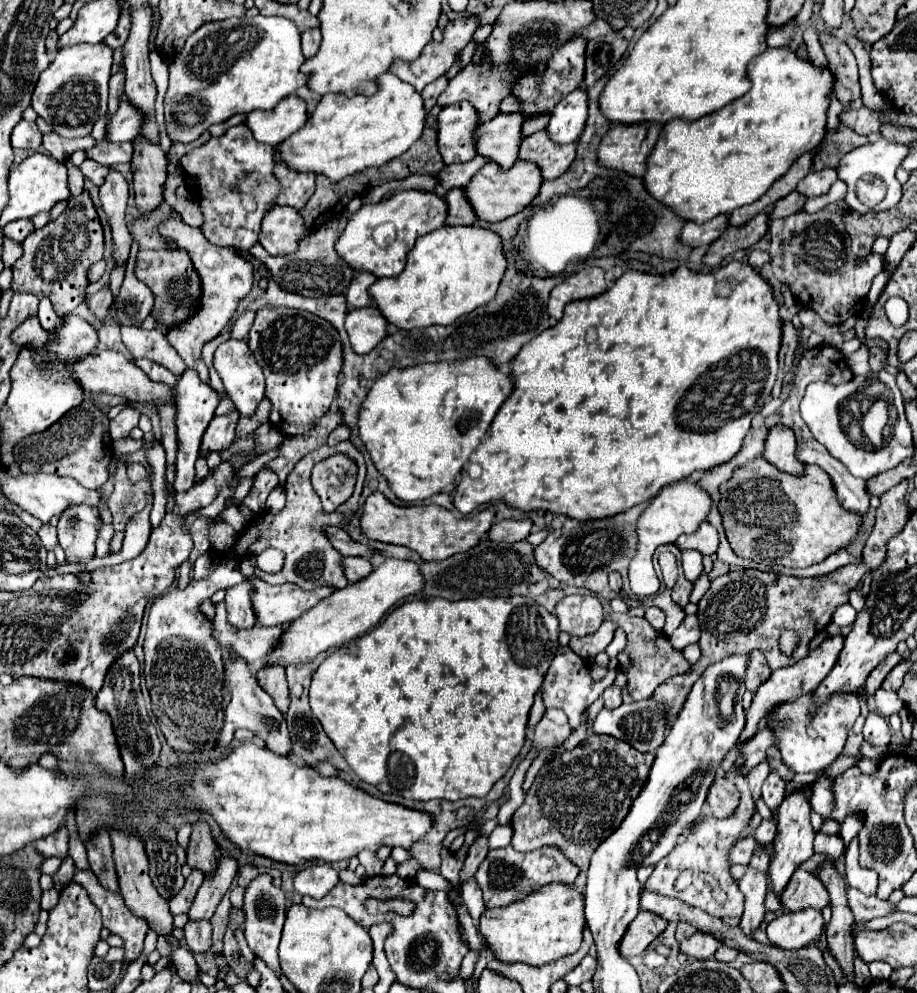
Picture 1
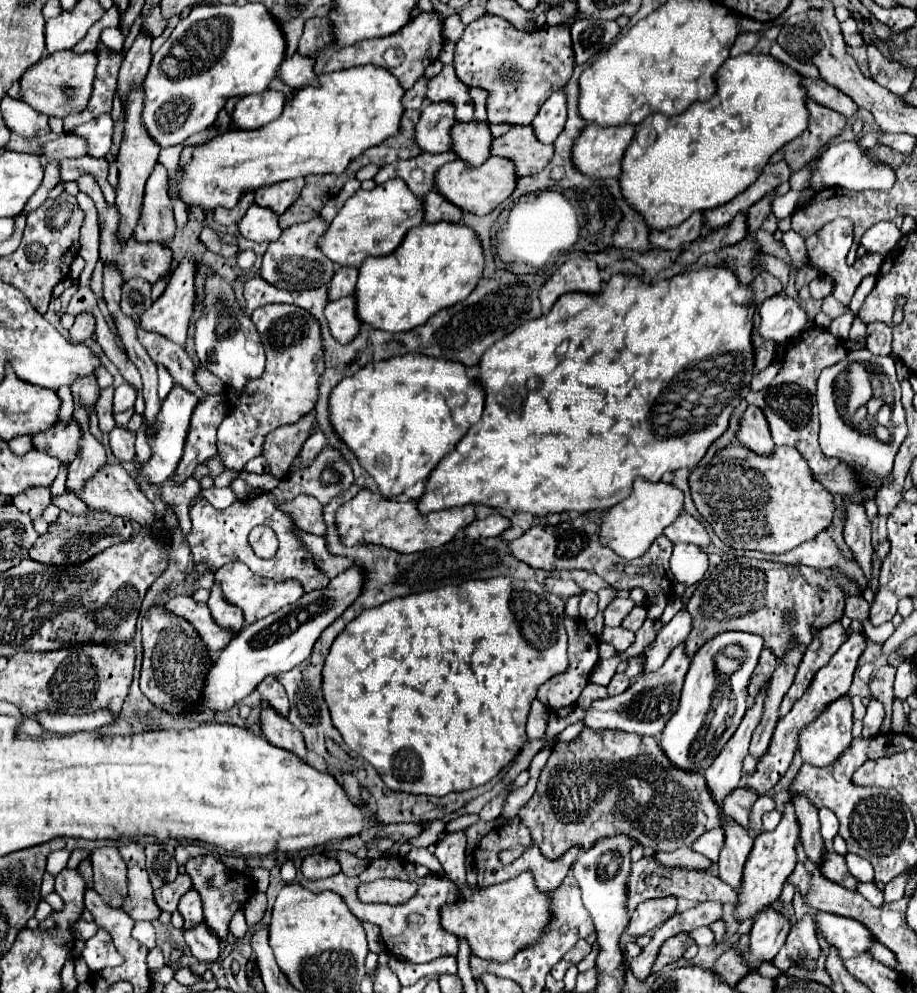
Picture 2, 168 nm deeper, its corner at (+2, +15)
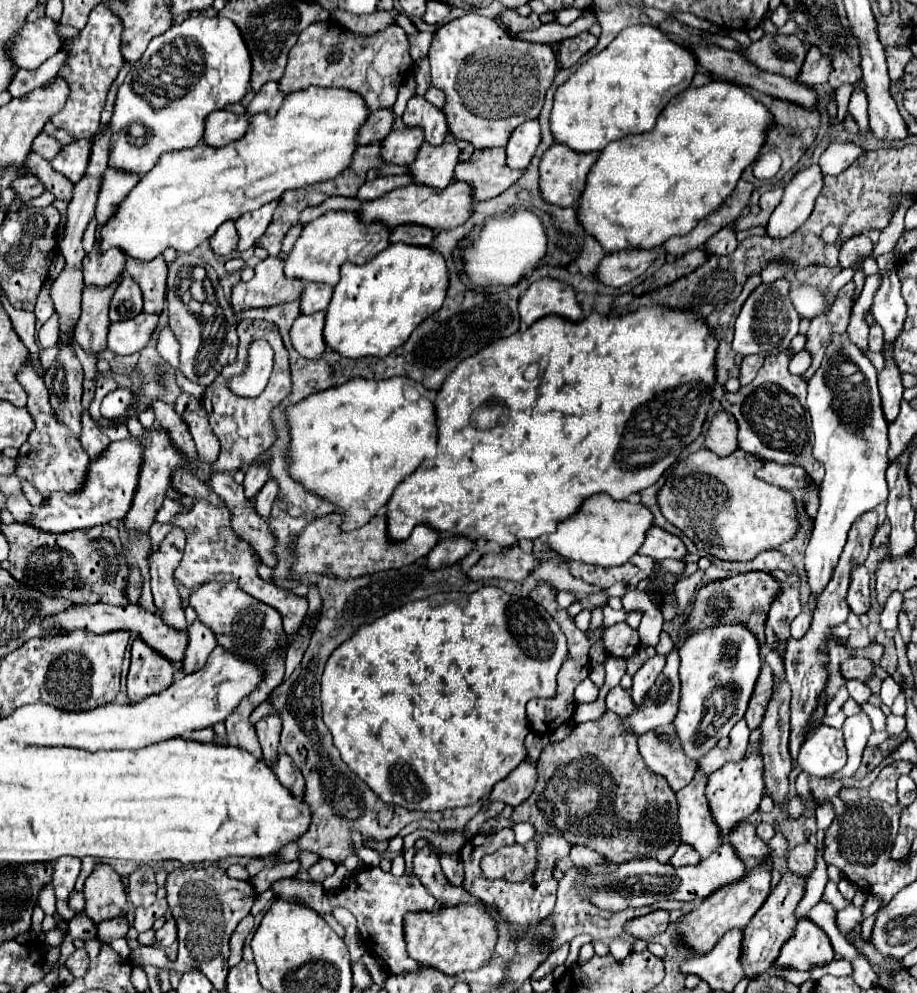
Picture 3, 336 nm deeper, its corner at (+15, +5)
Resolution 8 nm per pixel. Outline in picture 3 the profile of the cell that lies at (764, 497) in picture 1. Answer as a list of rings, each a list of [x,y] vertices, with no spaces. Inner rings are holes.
[[[727,411],[715,413],[705,437],[707,449],[691,453],[667,471],[665,485],[657,491],[657,501],[663,517],[683,531],[697,549],[723,561],[749,561],[761,551],[789,541],[797,531],[797,517],[793,497],[785,489],[755,477],[757,459],[737,449],[735,425],[733,415]],[[711,451],[733,453],[719,457]]]

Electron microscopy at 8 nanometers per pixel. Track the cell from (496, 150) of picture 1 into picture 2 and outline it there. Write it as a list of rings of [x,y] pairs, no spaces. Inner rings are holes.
[[[456,123],[452,127],[454,151],[468,165],[482,165],[490,157],[490,145],[494,141],[488,123]]]

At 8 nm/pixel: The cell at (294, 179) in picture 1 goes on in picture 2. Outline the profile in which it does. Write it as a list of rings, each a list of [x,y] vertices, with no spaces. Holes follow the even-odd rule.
[[[304,177],[260,187],[256,189],[256,203],[264,207],[272,207],[276,213],[282,215],[300,197],[302,187],[304,187]]]

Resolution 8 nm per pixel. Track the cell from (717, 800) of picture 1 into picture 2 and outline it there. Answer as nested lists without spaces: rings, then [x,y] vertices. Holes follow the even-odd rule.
[[[738,787],[734,789],[724,801],[722,801],[722,809],[724,815],[728,815],[730,819],[734,819],[736,823],[740,823],[742,827],[748,825],[748,813],[750,813],[750,805],[756,801],[756,793],[752,789],[746,787]]]

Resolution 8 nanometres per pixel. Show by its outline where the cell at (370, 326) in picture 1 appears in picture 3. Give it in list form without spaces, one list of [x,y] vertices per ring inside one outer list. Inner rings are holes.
[[[325,313],[299,315],[291,325],[291,343],[293,349],[305,359],[317,359],[325,351],[325,343],[321,339],[321,327],[325,323]]]

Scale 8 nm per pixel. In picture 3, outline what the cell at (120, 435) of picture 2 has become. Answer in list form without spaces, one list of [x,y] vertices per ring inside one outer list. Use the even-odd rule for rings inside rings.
[[[83,409],[83,413],[81,413],[81,425],[83,425],[83,427],[81,427],[79,441],[81,441],[81,447],[87,451],[87,455],[89,455],[91,459],[95,459],[95,457],[109,445],[109,439],[99,431],[99,427],[101,427],[103,423],[105,423],[103,419],[99,419],[99,421],[91,419],[89,411]]]

